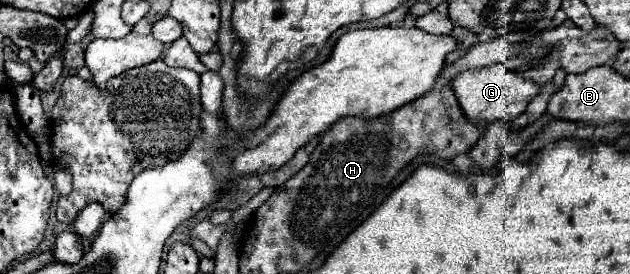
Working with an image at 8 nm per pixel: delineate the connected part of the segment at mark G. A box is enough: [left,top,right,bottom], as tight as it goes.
[450,64,540,122]

